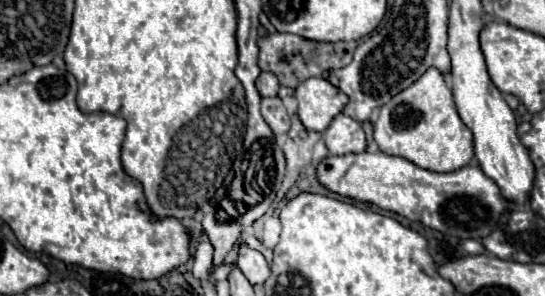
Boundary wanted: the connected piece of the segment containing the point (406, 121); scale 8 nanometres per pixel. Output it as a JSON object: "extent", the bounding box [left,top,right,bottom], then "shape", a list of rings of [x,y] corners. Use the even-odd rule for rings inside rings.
{"extent":[374,69,474,173],"shape":[[[428,69],[414,85],[382,105],[374,123],[374,141],[382,153],[404,157],[414,165],[436,173],[462,169],[474,157],[472,131],[458,117],[452,93],[438,69]]]}

